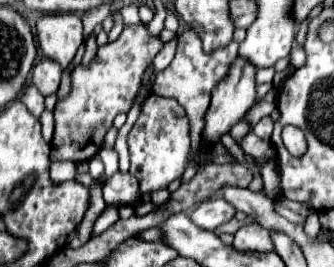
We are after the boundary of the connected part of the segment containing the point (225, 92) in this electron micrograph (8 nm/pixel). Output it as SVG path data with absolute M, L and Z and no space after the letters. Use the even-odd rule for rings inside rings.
M236 58L236 62L232 64L232 68L230 68L226 80L222 80L222 84L218 84L218 86L214 88L214 92L212 92L212 102L210 102L210 108L208 108L208 112L206 112L206 128L202 130L200 148L198 148L198 152L194 154L194 160L196 160L200 166L204 166L204 164L210 160L210 156L212 156L210 152L212 152L214 144L218 144L220 138L222 138L224 134L228 134L230 128L232 128L234 124L238 124L238 122L244 118L244 114L250 110L254 98L256 98L256 72L254 72L254 68L252 68L246 60Z

